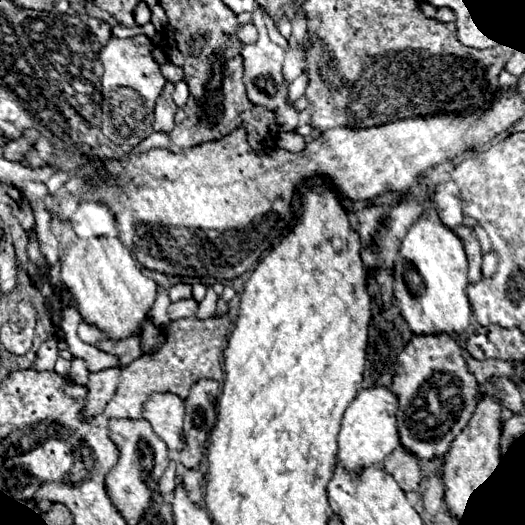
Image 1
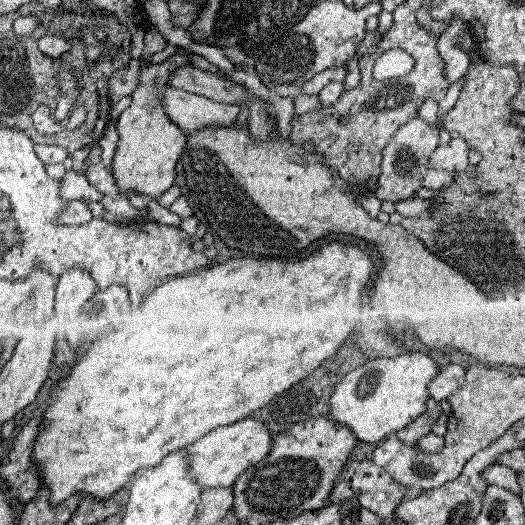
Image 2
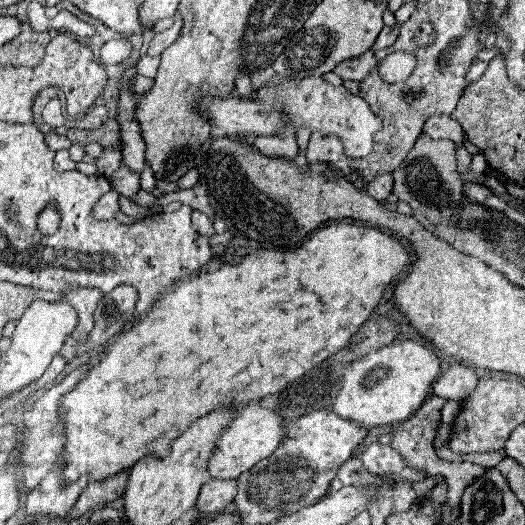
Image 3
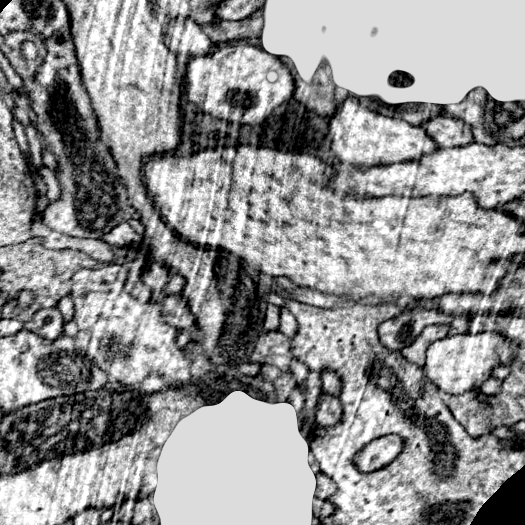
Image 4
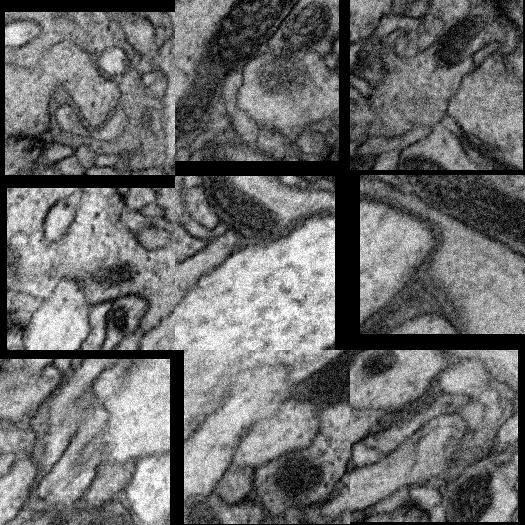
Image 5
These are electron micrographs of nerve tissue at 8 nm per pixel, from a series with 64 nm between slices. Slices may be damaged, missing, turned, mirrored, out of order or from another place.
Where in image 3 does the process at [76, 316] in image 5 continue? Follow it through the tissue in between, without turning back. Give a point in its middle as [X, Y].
[44, 327]

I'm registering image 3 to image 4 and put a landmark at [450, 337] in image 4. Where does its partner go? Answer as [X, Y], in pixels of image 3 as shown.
[69, 338]

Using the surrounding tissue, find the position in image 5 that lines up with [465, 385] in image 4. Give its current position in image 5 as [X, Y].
[34, 326]

